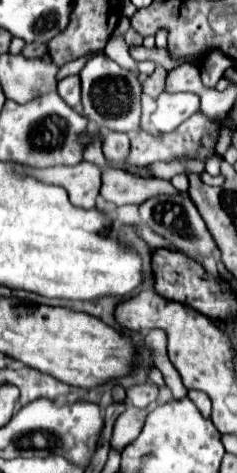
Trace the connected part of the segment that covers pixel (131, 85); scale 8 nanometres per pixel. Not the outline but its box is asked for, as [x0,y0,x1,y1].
[81,52,141,132]

